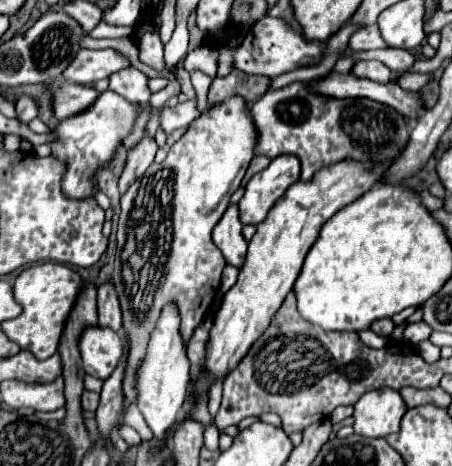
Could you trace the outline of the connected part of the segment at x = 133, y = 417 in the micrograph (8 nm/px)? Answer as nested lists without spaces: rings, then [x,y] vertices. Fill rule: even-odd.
[[[133,405],[133,409],[129,409],[129,413],[123,417],[123,423],[125,423],[125,425],[131,425],[131,427],[141,435],[143,441],[151,441],[151,439],[153,439],[151,429],[145,425],[145,419],[141,417],[141,413],[139,413],[139,409],[137,409],[135,405]]]

